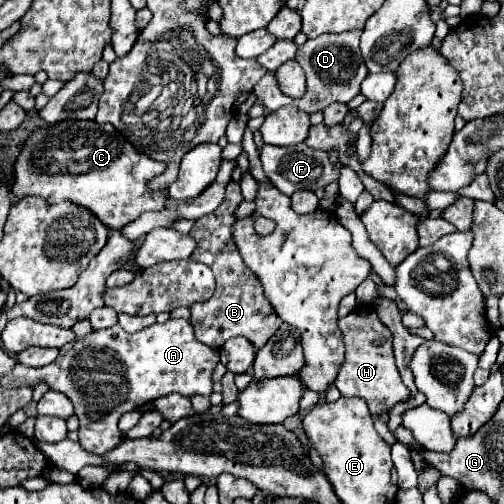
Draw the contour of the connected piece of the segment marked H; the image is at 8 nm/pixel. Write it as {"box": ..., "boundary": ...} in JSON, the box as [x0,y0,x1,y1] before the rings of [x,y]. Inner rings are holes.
{"box":[335,306,411,414],"boundary":[[[359,306],[349,316],[339,320],[339,328],[343,332],[345,342],[345,362],[339,370],[335,386],[345,398],[363,398],[371,410],[371,414],[383,414],[391,410],[397,402],[405,402],[411,392],[401,382],[399,370],[393,358],[393,334],[391,330],[377,318],[373,306]]]}

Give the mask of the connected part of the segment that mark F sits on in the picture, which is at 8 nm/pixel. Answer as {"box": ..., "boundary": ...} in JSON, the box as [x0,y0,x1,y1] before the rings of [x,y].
{"box":[259,144,339,196],"boundary":[[[265,144],[259,152],[259,158],[261,158],[263,170],[265,170],[267,178],[271,180],[271,184],[287,196],[291,196],[297,190],[313,190],[315,192],[319,188],[329,186],[331,182],[337,182],[337,178],[339,178],[339,168],[335,168],[335,164],[329,160],[329,156],[321,150],[313,150],[305,144],[285,146],[285,148]]]}

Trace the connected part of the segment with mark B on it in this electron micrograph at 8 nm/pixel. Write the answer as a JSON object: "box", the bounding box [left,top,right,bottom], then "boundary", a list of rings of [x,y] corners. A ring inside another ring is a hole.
{"box":[191,182,283,348],"boundary":[[[229,182],[223,204],[211,216],[199,218],[191,230],[191,236],[197,240],[197,248],[191,260],[207,264],[215,272],[215,280],[217,280],[217,290],[213,298],[203,304],[193,304],[191,324],[195,328],[197,340],[215,348],[221,348],[223,342],[233,336],[245,336],[251,340],[255,348],[261,348],[283,324],[277,312],[273,310],[271,302],[265,298],[259,278],[245,266],[233,242],[233,224],[237,222],[235,208],[241,202],[243,202],[243,196],[241,196],[239,184]]]}

